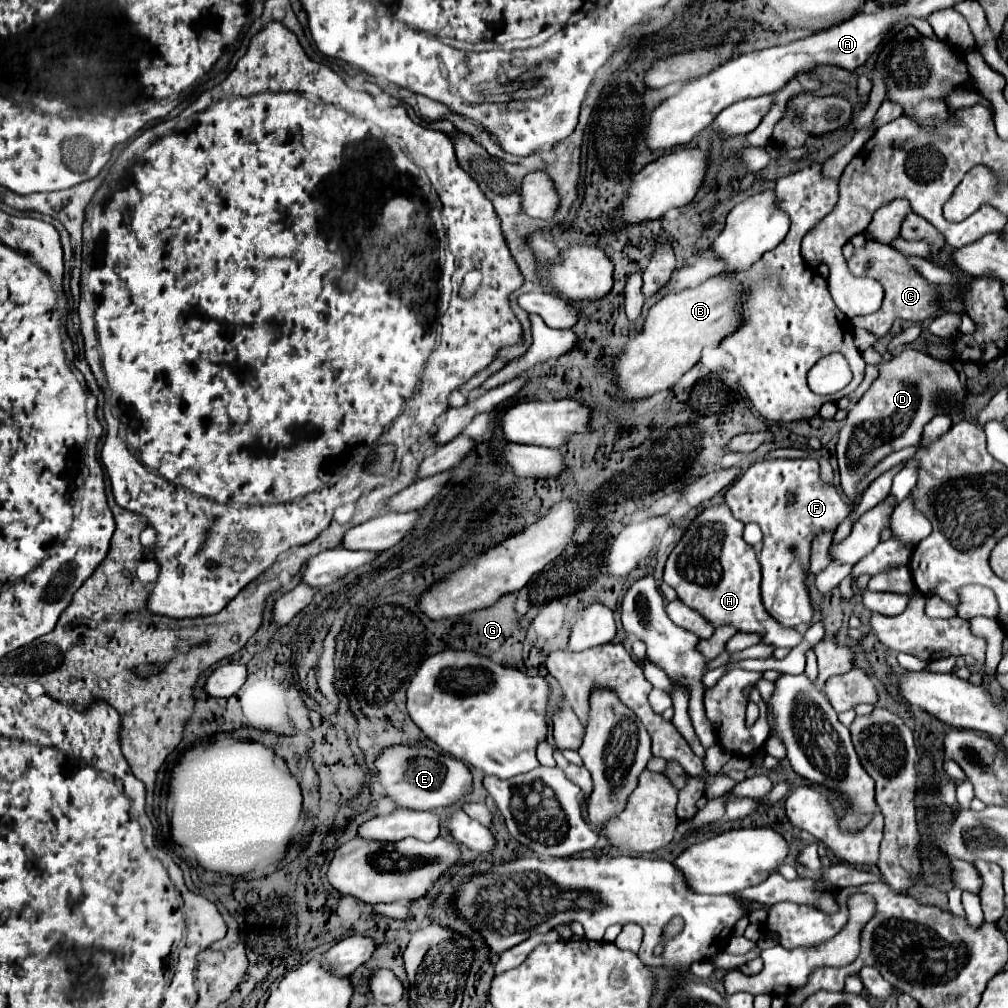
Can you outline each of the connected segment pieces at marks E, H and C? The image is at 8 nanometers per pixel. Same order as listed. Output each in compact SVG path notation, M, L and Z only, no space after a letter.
M387 747L383 755L375 761L375 765L379 783L385 787L387 795L393 797L401 807L411 807L419 811L451 807L473 791L473 777L467 765L429 747Z
M715 505L707 507L699 517L689 525L683 539L677 543L677 547L671 551L667 565L665 565L665 583L671 585L679 599L689 605L691 609L705 615L715 627L719 625L733 625L743 633L761 633L763 643L771 643L775 647L795 647L803 641L803 635L797 631L791 631L791 627L783 627L777 623L767 609L761 603L761 567L757 561L757 555L751 545L743 541L743 527L729 511L727 505Z
M867 243L865 249L855 249L855 255L849 259L849 271L859 277L877 279L885 289L885 299L883 299L883 305L879 311L851 319L853 327L863 327L877 337L883 337L891 329L895 319L921 323L925 319L935 317L943 309L943 301L941 301L941 295L937 293L937 289L913 265L909 265L905 255L897 253L889 245Z

